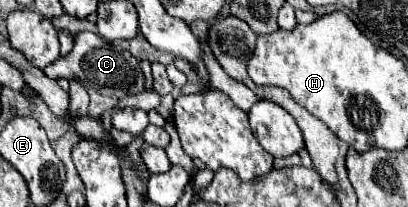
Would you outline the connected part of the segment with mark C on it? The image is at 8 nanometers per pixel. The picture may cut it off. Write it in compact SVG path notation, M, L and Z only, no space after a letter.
M92 31L78 33L74 39L74 49L66 57L60 57L56 63L44 67L44 73L50 79L78 77L82 81L82 85L96 89L102 95L112 95L118 99L122 99L130 93L144 91L144 75L142 75L138 59L128 49L124 49L120 43L108 41Z

